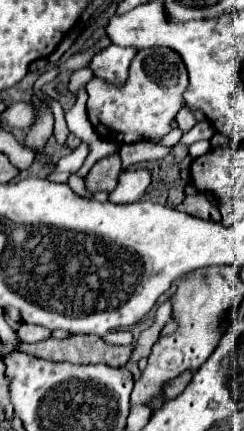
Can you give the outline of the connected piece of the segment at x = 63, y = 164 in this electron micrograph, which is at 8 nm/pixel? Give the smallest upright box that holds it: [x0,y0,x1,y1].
[56,143,88,173]

